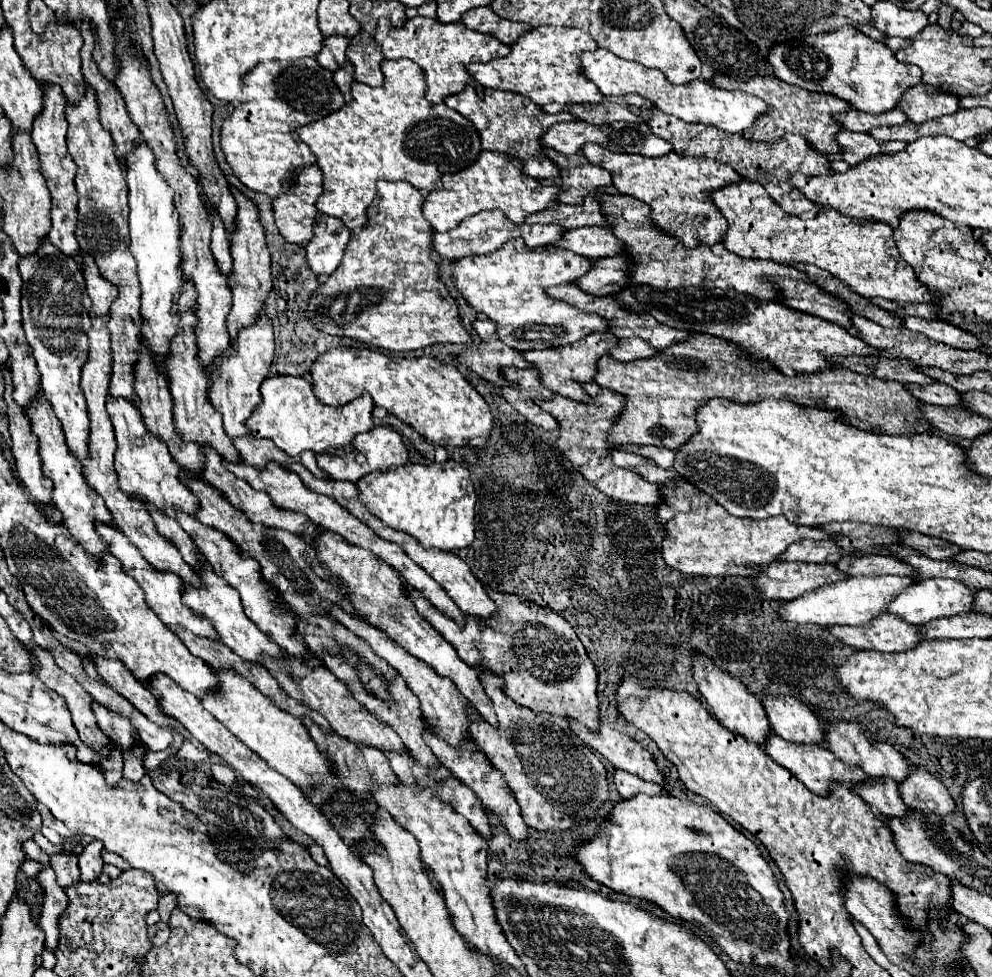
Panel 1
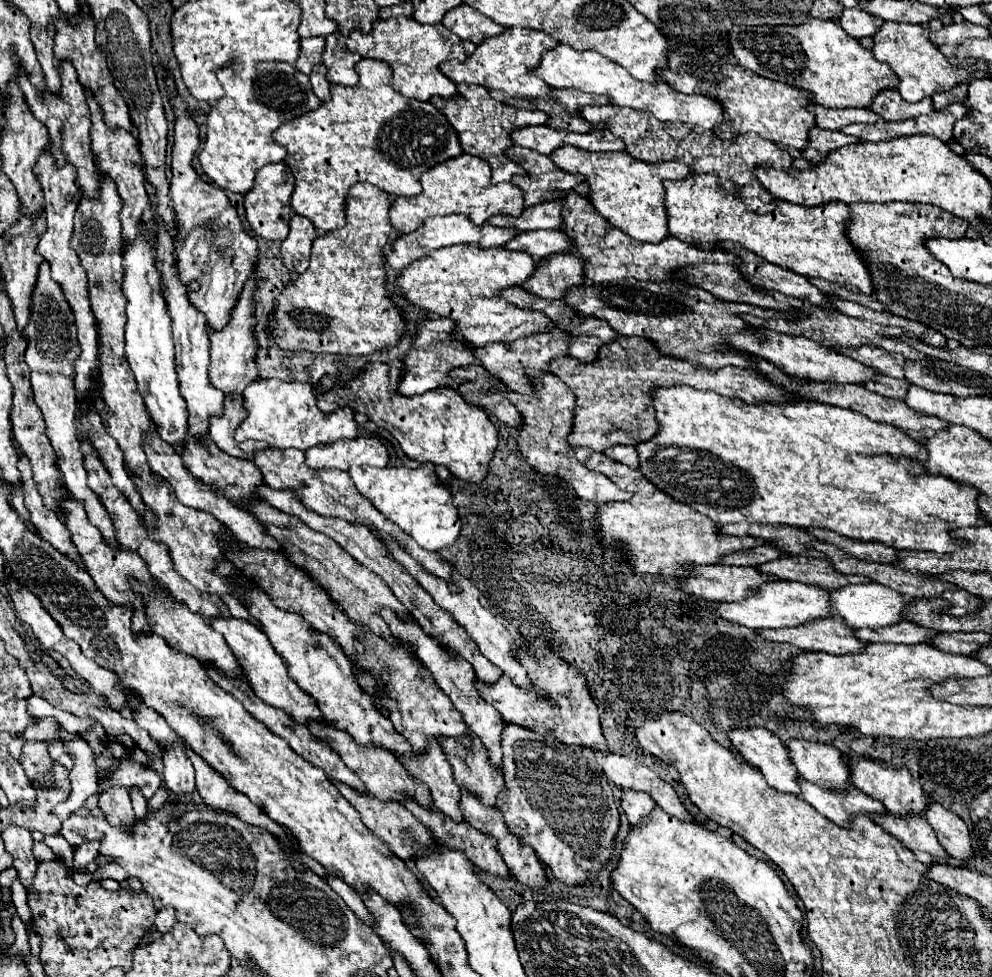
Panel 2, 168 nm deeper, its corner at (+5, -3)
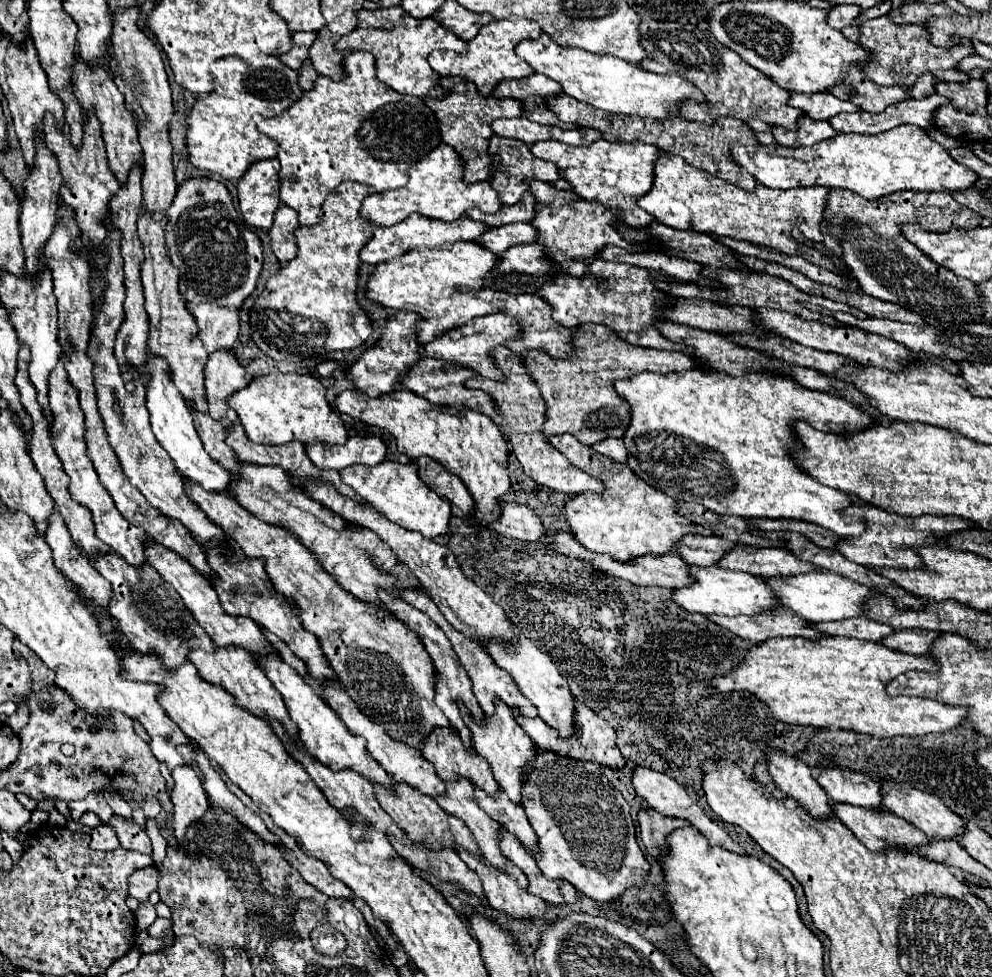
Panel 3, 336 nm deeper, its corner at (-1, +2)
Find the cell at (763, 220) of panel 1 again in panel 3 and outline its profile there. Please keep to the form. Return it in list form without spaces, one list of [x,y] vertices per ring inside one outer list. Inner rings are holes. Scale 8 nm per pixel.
[[[661,153],[661,159],[657,159],[655,163],[653,187],[645,195],[641,195],[641,199],[637,199],[637,205],[667,227],[725,235],[755,245],[771,247],[785,255],[801,255],[807,261],[815,263],[815,259],[821,253],[797,243],[791,237],[791,229],[799,227],[805,239],[823,243],[829,251],[841,257],[841,247],[837,239],[821,235],[821,221],[827,193],[829,193],[827,187],[797,187],[781,191],[781,189],[765,189],[759,183],[755,185],[753,191],[743,191],[705,171],[687,173],[685,159]],[[799,217],[803,217],[801,223]]]

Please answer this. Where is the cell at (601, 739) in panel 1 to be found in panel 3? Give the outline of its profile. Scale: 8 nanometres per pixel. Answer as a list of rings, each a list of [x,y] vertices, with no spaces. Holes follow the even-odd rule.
[[[637,767],[637,769],[633,771],[633,787],[635,787],[635,791],[649,803],[651,809],[655,809],[657,813],[661,813],[661,815],[665,815],[665,817],[679,817],[679,819],[689,821],[695,829],[699,829],[699,831],[709,839],[709,843],[711,843],[713,847],[723,847],[723,849],[727,849],[727,851],[733,851],[733,853],[739,853],[739,855],[747,855],[747,853],[741,849],[741,845],[733,843],[733,839],[727,835],[727,831],[725,831],[719,823],[711,821],[711,819],[703,813],[703,809],[687,795],[687,791],[685,791],[679,783],[675,783],[675,779],[667,777],[665,773],[657,773],[657,771],[647,769],[647,767]]]

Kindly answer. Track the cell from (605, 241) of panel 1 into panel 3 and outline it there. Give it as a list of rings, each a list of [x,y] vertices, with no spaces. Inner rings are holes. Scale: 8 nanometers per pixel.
[[[509,223],[501,227],[487,227],[487,231],[477,237],[477,243],[481,243],[487,251],[503,253],[513,245],[533,243],[535,239],[537,231],[531,227],[531,223]]]

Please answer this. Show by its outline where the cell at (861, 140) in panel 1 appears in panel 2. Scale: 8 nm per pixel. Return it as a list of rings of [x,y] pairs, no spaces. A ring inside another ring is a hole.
[[[813,128],[809,132],[809,144],[803,150],[803,158],[807,158],[811,164],[819,164],[825,160],[827,154],[831,154],[837,148],[843,148],[847,144],[855,144],[859,142],[853,136],[847,136],[843,132],[829,132],[829,130],[821,130],[821,128]]]

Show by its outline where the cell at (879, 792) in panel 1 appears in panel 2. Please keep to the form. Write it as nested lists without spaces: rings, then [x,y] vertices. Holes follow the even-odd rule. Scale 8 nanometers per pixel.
[[[871,816],[883,830],[895,836],[903,846],[913,852],[927,852],[935,858],[947,858],[947,852],[939,846],[935,832],[923,816],[909,816],[909,820],[899,820],[897,816]]]

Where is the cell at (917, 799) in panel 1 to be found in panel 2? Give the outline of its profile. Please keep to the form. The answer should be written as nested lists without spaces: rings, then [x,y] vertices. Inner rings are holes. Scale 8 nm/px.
[[[931,800],[931,808],[927,808],[927,812],[923,812],[923,816],[935,830],[939,844],[943,844],[943,848],[947,850],[949,856],[965,858],[965,860],[969,860],[973,856],[967,824],[955,812],[949,812],[939,802]]]

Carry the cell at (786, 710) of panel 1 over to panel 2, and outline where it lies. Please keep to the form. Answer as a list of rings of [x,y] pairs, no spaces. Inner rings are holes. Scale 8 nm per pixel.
[[[789,738],[787,750],[789,760],[797,768],[799,776],[823,788],[849,786],[847,764],[841,760],[841,752],[833,744]]]

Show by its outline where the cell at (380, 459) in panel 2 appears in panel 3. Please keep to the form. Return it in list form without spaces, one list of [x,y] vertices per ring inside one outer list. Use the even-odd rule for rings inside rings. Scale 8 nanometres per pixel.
[[[351,437],[345,445],[307,443],[307,457],[319,469],[343,469],[349,465],[377,465],[385,461],[385,443],[379,437]]]

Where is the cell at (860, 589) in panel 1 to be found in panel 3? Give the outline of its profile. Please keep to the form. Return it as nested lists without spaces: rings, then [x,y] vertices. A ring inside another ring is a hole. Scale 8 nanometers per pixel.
[[[689,565],[689,575],[691,575],[693,583],[687,587],[673,589],[673,593],[671,593],[671,599],[687,611],[695,611],[695,613],[703,613],[703,615],[711,615],[711,613],[717,613],[717,615],[757,615],[761,611],[769,611],[769,609],[779,607],[775,595],[769,591],[769,587],[763,583],[763,579],[757,579],[749,573],[729,571],[729,569],[723,569],[717,565],[711,565],[711,567]]]

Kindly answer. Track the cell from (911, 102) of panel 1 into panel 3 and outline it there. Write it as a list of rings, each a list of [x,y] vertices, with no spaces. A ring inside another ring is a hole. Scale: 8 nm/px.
[[[847,67],[845,79],[841,79],[839,87],[831,89],[831,95],[843,101],[851,101],[853,105],[861,107],[861,111],[869,113],[879,113],[885,107],[889,107],[889,103],[899,103],[907,99],[903,85],[877,85],[871,79],[867,79],[857,67]]]

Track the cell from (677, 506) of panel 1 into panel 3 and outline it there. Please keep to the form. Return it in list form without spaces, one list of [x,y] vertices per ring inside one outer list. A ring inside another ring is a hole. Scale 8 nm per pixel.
[[[553,435],[547,437],[547,441],[557,451],[561,451],[575,467],[583,469],[605,485],[601,493],[573,495],[563,507],[565,521],[571,527],[575,539],[589,551],[607,553],[617,561],[631,561],[649,553],[673,553],[675,543],[687,533],[713,535],[711,529],[693,527],[689,519],[677,515],[675,501],[641,481],[625,463],[615,463],[595,453],[591,447],[577,443],[573,435]]]

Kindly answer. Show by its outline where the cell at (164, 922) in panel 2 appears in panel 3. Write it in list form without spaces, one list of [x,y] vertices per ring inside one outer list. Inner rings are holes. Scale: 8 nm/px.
[[[157,917],[157,919],[155,919],[155,923],[153,923],[147,931],[149,931],[149,935],[151,935],[151,937],[155,937],[155,939],[165,939],[165,937],[173,935],[173,931],[171,931],[171,919]]]

